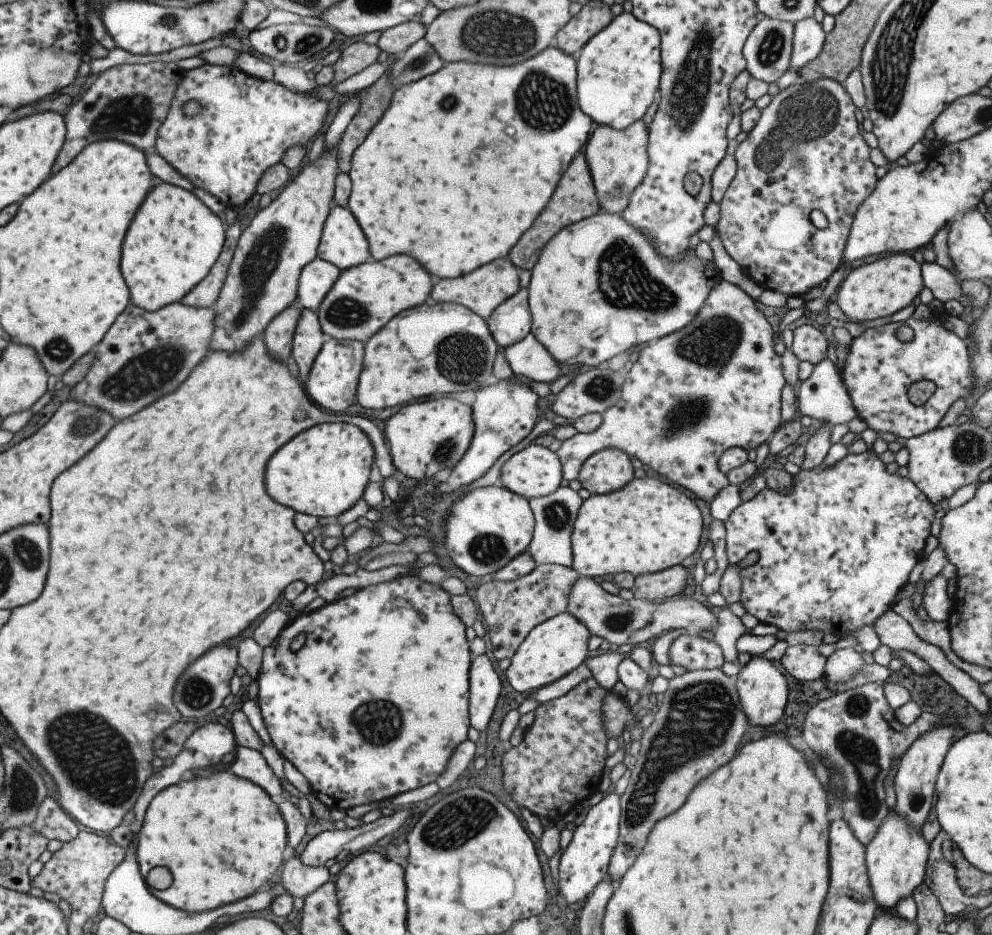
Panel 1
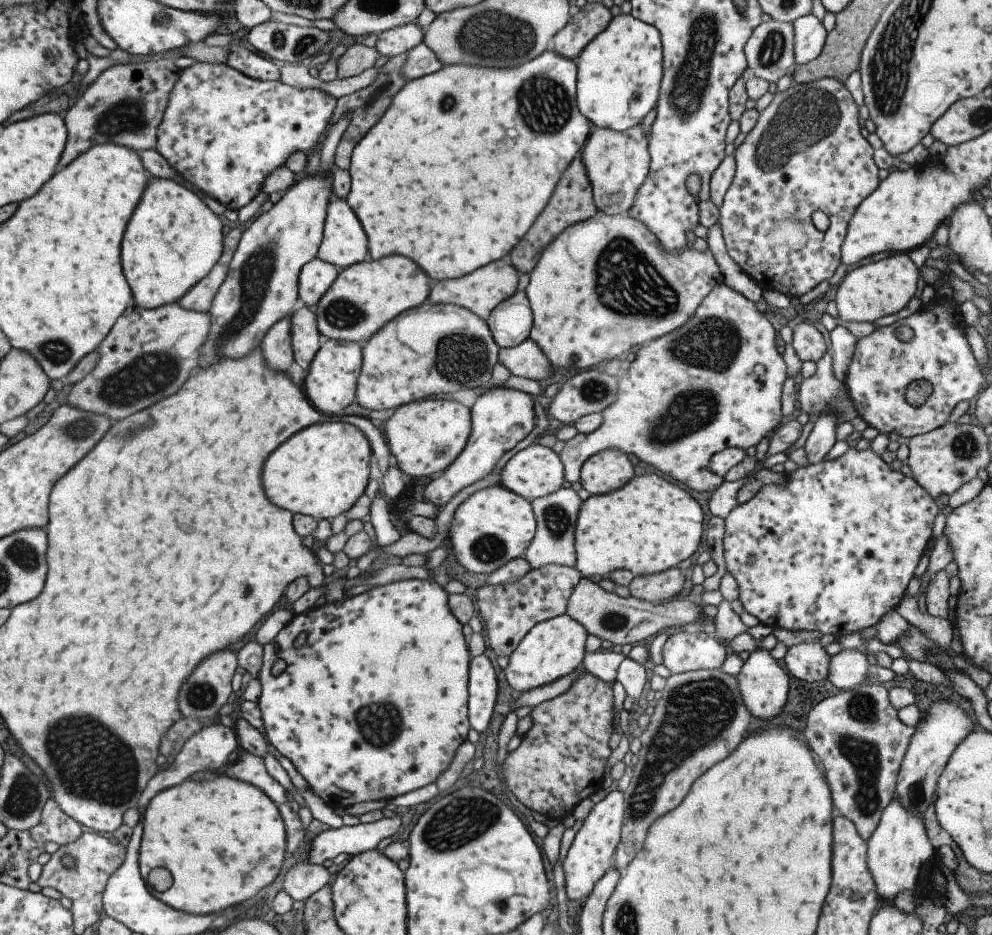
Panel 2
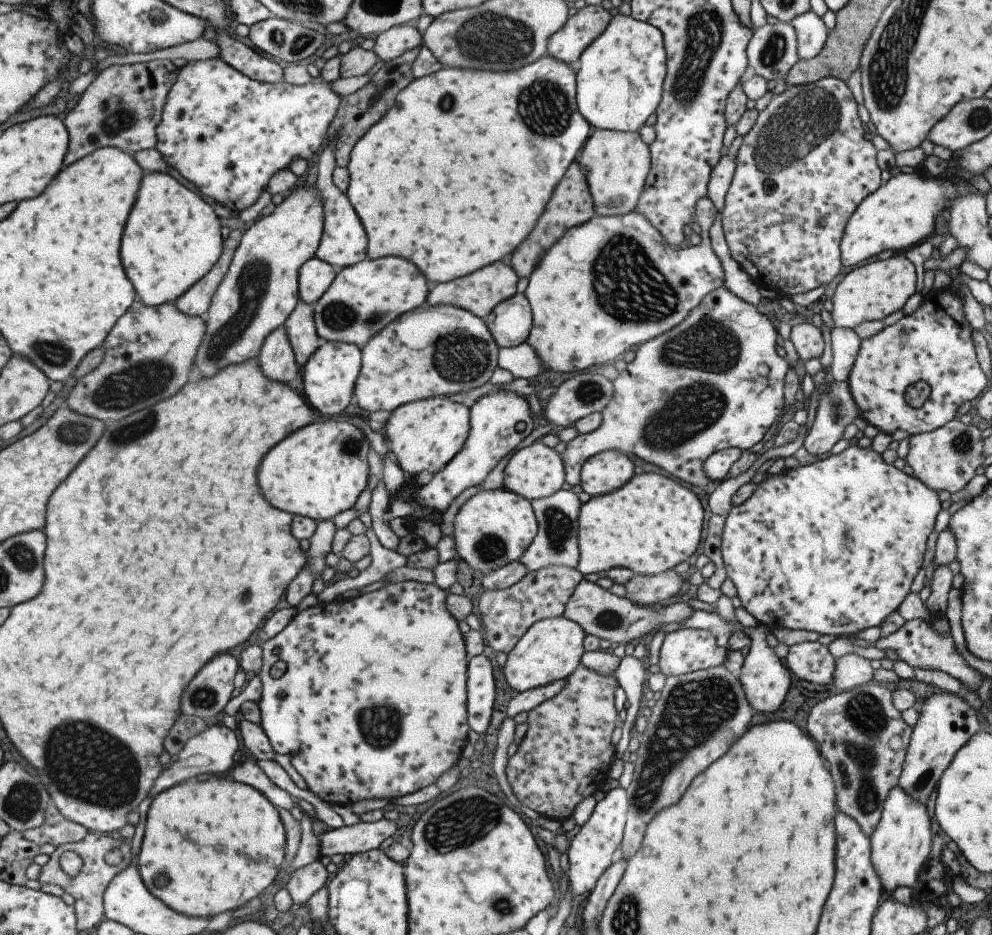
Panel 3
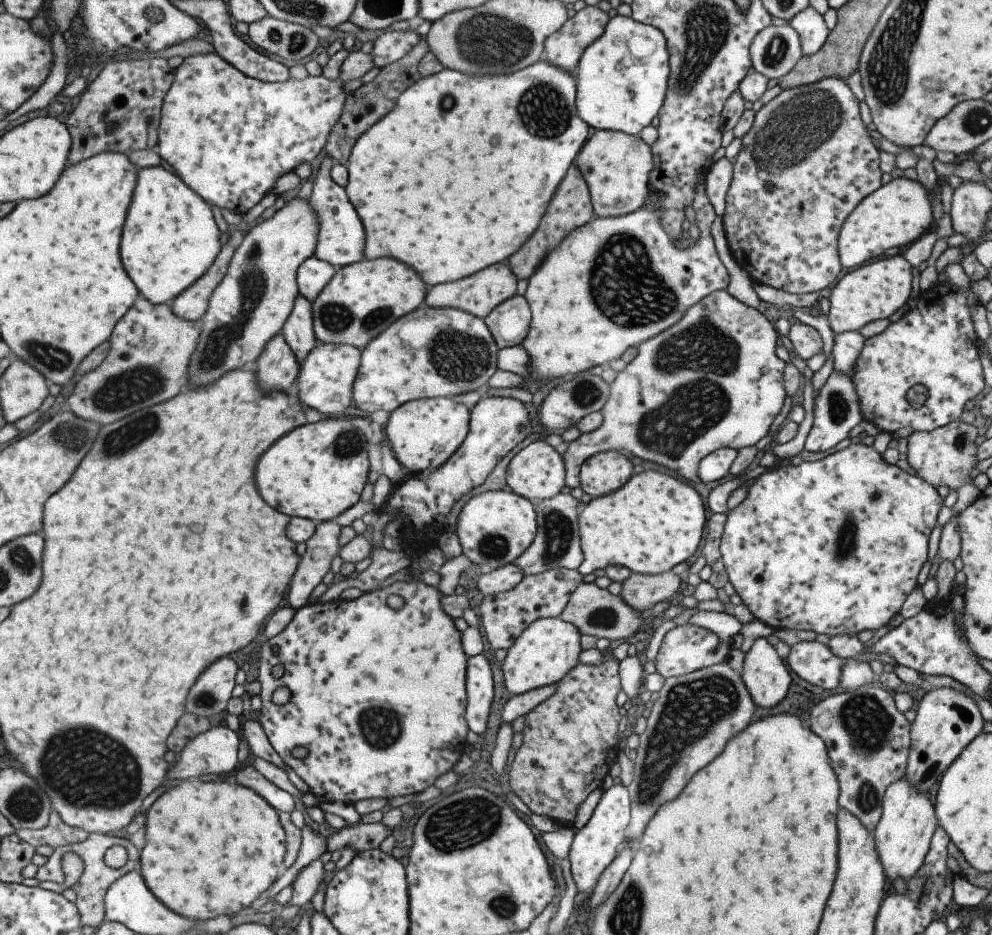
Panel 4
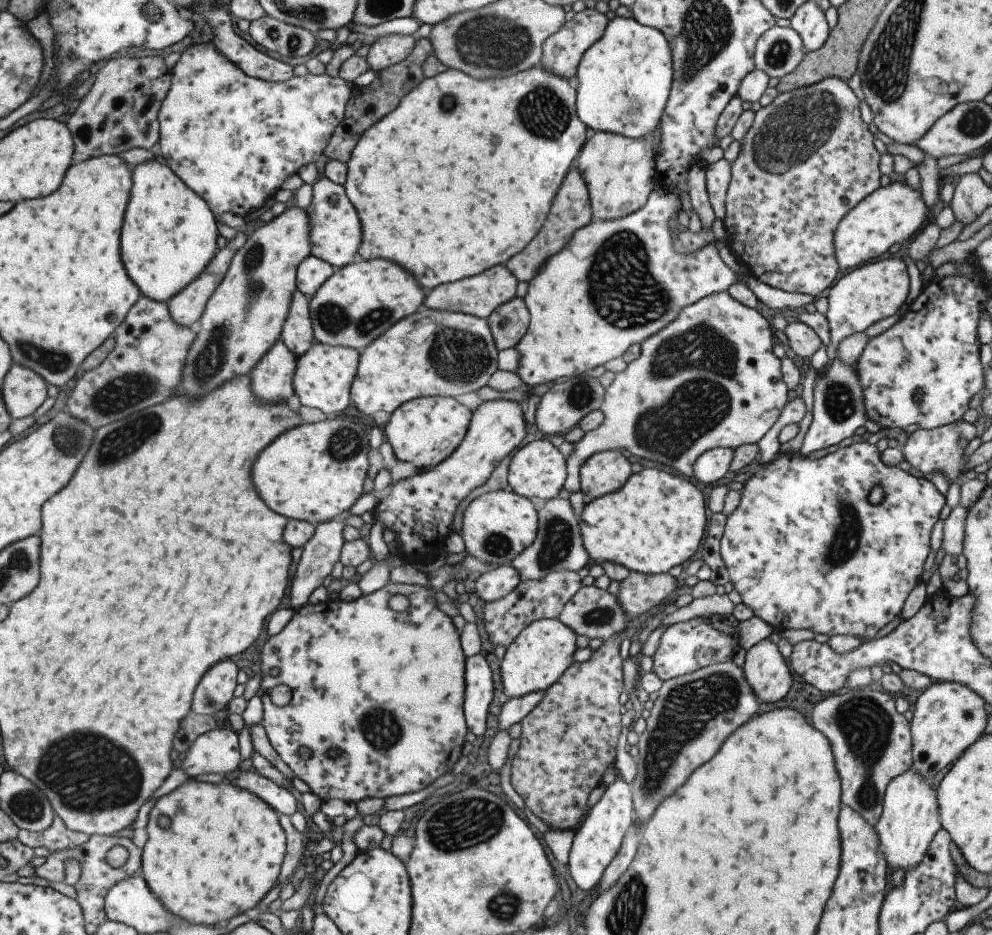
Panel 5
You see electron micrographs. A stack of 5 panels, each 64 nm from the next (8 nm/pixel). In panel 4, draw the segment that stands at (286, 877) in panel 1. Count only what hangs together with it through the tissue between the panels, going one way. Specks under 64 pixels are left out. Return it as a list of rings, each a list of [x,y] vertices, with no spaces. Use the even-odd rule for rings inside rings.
[[[318,859],[298,871],[290,884],[292,893],[287,905],[296,906],[301,910],[306,909],[323,880],[323,872],[323,865]]]

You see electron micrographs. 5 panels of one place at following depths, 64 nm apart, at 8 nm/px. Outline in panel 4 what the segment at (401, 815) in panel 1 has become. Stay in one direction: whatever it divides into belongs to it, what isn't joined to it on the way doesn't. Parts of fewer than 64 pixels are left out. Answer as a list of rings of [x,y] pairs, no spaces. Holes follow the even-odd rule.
[[[381,821],[376,823],[361,823],[345,825],[343,828],[328,831],[326,840],[326,851],[342,851],[344,848],[352,848],[355,853],[369,849],[377,849],[382,840],[385,840],[391,829]]]

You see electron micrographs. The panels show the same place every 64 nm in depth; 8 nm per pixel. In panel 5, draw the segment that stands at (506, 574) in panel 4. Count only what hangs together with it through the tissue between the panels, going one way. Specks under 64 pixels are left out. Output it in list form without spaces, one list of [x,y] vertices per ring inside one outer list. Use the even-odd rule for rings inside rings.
[[[499,565],[483,573],[475,581],[475,593],[484,602],[491,602],[508,595],[520,583],[515,567]]]

